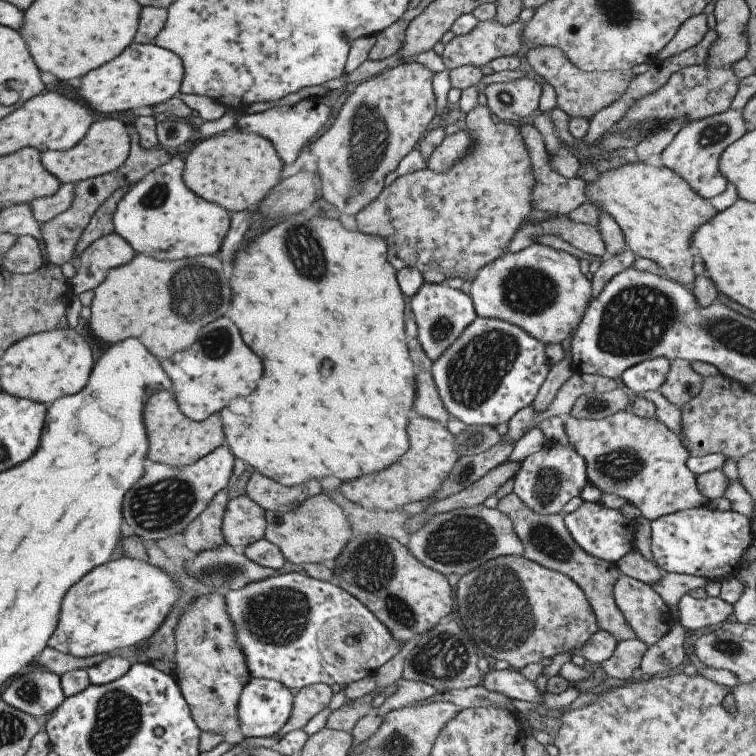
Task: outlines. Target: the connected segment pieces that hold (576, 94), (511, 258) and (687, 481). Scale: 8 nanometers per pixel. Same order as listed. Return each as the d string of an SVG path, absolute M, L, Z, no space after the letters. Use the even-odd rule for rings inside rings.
M545 46L529 48L525 60L533 72L553 88L556 108L563 111L569 118L591 119L597 112L618 100L635 76L631 70L581 71L570 64L559 50Z
M534 243L515 254L506 252L477 271L468 296L476 316L515 324L548 345L561 343L577 327L591 298L591 284L581 274L577 258Z
M621 411L611 417L594 420L575 418L569 414L563 417L563 424L567 441L585 460L588 483L601 493L621 496L637 508L645 520L653 521L681 510L708 506L710 501L699 494L693 475L685 466L687 452L681 445L680 438L655 417L639 418L635 414Z

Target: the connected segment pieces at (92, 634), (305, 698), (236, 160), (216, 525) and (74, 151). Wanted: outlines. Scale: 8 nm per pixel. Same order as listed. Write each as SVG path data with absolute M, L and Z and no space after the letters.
M123 556L117 560L109 560L93 568L89 574L81 576L81 580L73 584L69 592L65 592L57 624L47 639L46 647L78 659L133 648L157 630L165 615L177 604L180 593L181 586L177 579L173 581L164 570L150 565L147 561Z
M315 683L294 692L290 717L275 735L283 737L286 733L303 728L317 712L327 707L332 694L331 689L323 683Z
M232 129L201 139L189 150L184 166L183 181L191 192L235 213L257 205L280 182L283 170L283 162L267 138Z
M226 489L217 492L207 507L181 532L185 547L193 554L215 550L225 544L221 536L221 520L228 502Z
M107 116L101 120L95 120L82 136L69 150L66 151L43 151L40 153L41 166L52 174L60 184L95 178L115 169L118 169L123 162L129 150L129 135L125 131L125 126L117 116Z

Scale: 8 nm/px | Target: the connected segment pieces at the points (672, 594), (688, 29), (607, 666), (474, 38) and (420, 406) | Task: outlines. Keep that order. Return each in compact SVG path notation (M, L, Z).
M661 572L659 582L650 586L650 588L661 596L661 600L665 602L669 610L677 610L677 602L686 591L694 588L704 588L708 583L708 579L694 575Z
M703 13L685 20L675 32L672 40L653 58L664 60L696 46L708 31L706 15Z
M639 639L617 641L612 655L601 663L605 674L616 678L630 678L631 671L639 668L647 647Z
M495 20L478 22L475 28L468 34L456 36L452 40L449 40L443 46L440 60L443 62L445 69L451 71L464 65L472 65L475 67L487 66L491 60L515 55L522 41L520 38L520 29L524 24L519 20L515 20L509 25L498 24Z
M409 338L409 356L413 364L415 374L415 400L413 400L413 411L416 415L429 420L435 420L439 424L446 425L451 420L449 412L443 408L441 398L437 394L433 376L431 374L432 363L429 356L425 356L421 344L417 338Z

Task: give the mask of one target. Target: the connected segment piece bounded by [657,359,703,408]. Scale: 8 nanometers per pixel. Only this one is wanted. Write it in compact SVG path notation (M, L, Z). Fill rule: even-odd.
M671 360L666 375L666 382L657 390L674 406L681 407L685 402L692 400L703 384L703 377L699 376L685 360Z

